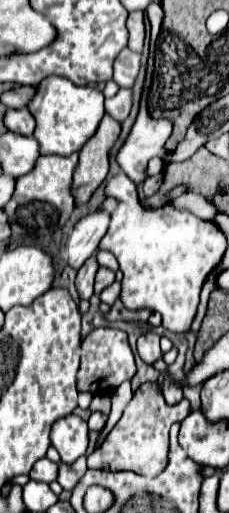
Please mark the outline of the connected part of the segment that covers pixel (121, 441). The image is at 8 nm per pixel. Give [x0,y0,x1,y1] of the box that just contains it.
[88,382,190,476]

